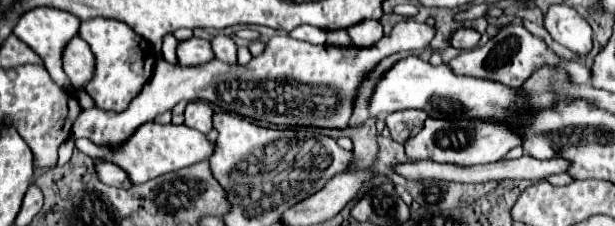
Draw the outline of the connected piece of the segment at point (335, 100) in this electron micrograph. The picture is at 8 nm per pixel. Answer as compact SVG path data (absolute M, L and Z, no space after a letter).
M401 21L393 27L391 35L385 35L373 47L333 47L333 45L309 45L295 41L287 35L273 37L265 53L253 57L249 65L229 65L213 59L199 67L169 65L161 59L155 65L151 79L143 85L143 91L121 113L103 109L85 109L73 123L71 137L87 137L99 147L115 149L127 141L135 129L153 121L163 111L173 109L179 101L209 101L225 111L239 113L257 121L265 121L277 127L327 127L345 129L351 117L351 105L357 83L373 69L383 57L397 51L419 51L431 43L435 27L417 21Z

